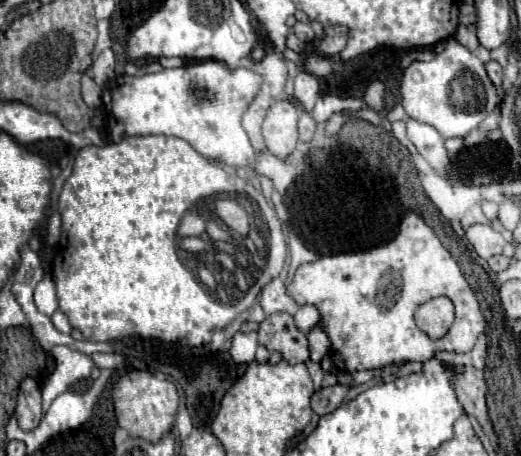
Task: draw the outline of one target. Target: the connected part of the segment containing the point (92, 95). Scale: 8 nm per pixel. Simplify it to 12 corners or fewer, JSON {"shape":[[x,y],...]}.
{"shape":[[82,75],[82,99],[88,107],[100,107],[102,89],[90,75]]}

